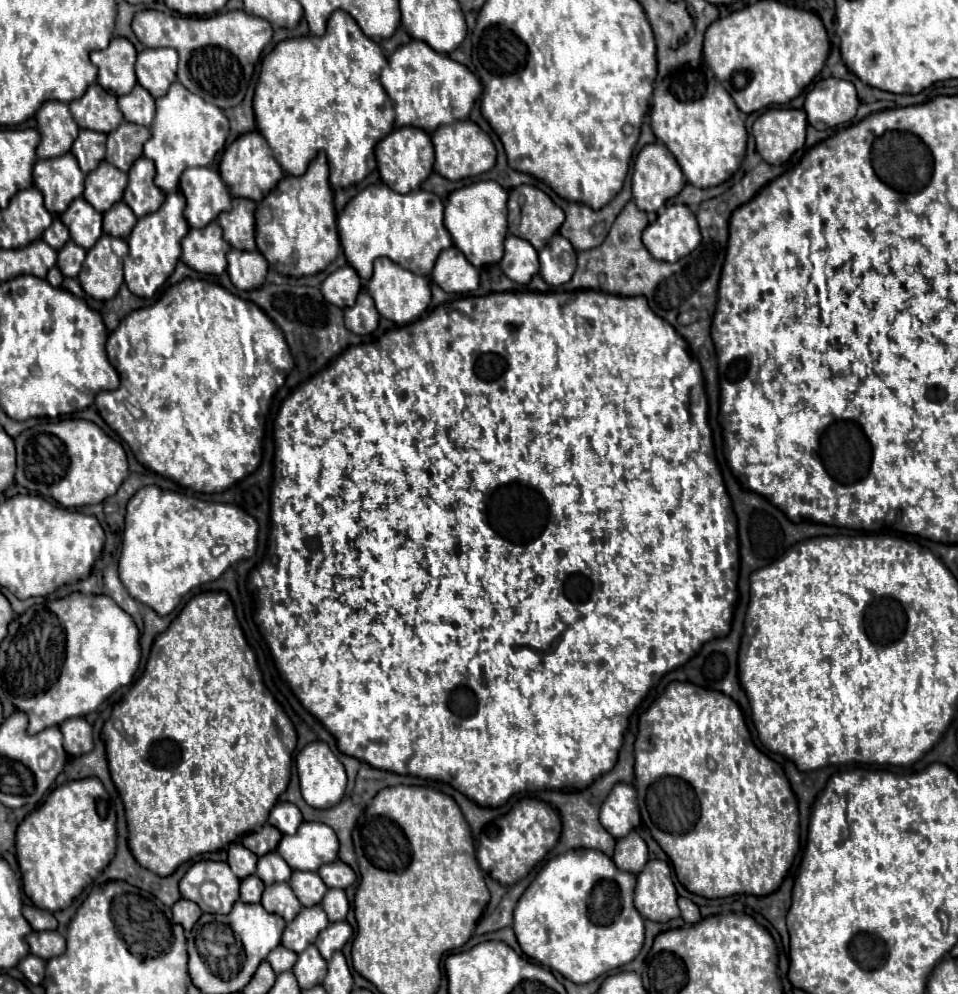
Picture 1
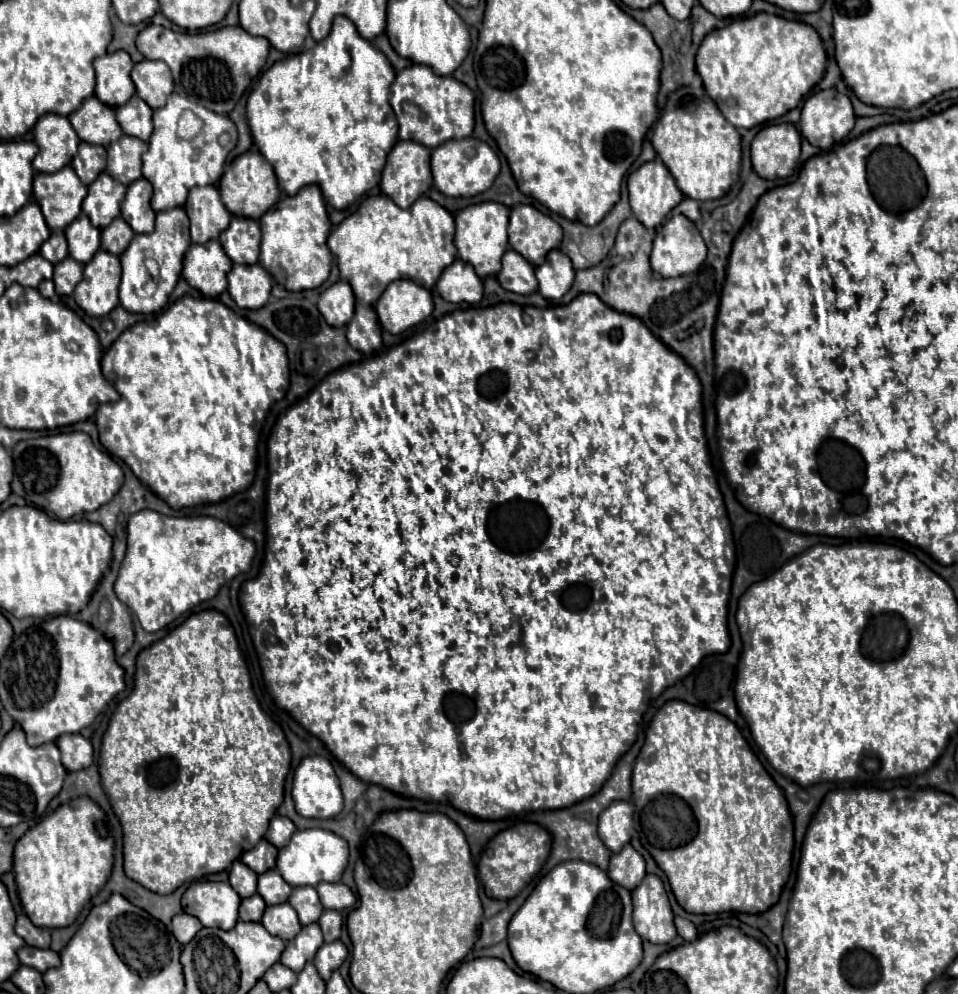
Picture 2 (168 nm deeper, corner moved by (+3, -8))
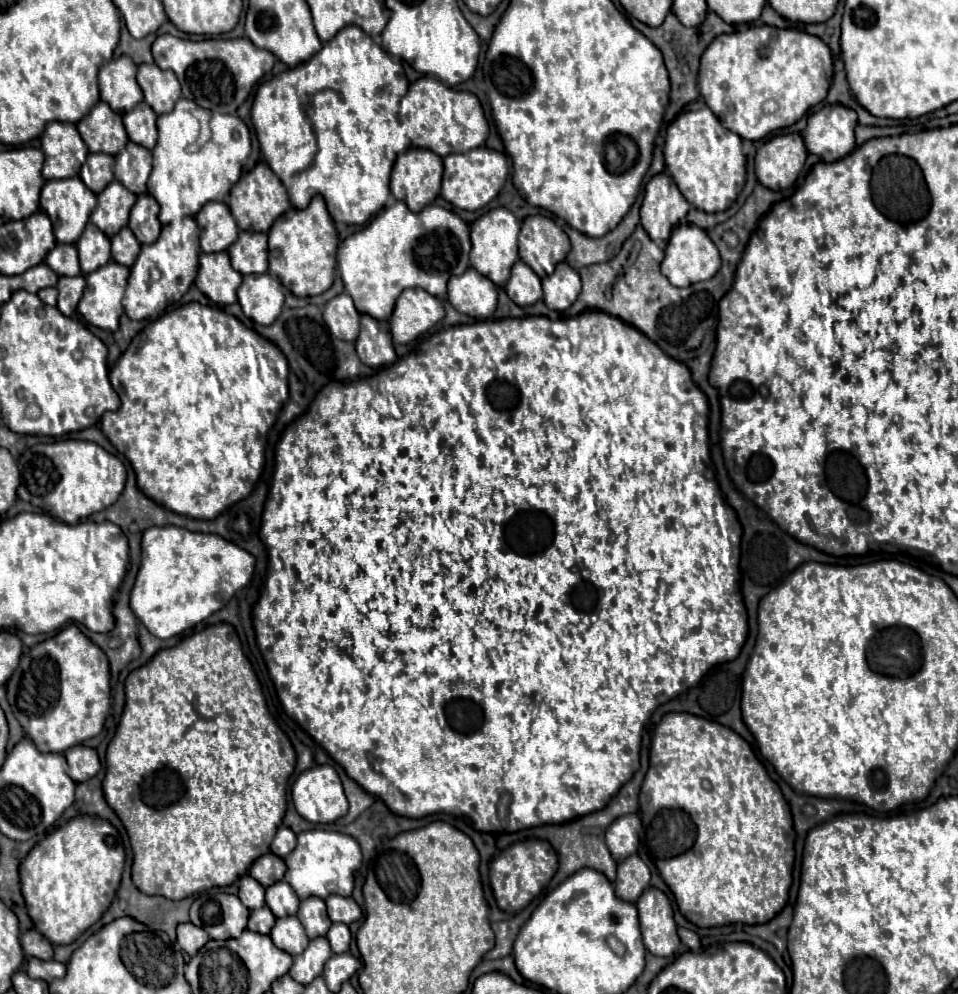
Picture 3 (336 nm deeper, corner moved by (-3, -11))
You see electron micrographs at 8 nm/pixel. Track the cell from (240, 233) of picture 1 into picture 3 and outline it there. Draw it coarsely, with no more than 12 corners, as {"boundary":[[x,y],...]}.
{"boundary":[[242,230],[228,248],[240,274],[268,270],[268,236]]}

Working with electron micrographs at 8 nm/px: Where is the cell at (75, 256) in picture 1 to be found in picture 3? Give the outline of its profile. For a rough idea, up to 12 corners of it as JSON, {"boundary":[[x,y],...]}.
{"boundary":[[84,276],[58,280],[58,310],[64,316],[76,312],[86,286]]}

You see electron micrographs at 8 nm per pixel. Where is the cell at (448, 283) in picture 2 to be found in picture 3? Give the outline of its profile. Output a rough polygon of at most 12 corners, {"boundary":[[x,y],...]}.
{"boundary":[[468,268],[448,284],[450,304],[490,318],[496,284]]}

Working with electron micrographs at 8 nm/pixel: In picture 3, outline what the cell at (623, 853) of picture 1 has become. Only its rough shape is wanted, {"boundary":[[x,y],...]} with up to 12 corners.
{"boundary":[[638,854],[618,864],[614,888],[636,902],[650,884],[650,870]]}

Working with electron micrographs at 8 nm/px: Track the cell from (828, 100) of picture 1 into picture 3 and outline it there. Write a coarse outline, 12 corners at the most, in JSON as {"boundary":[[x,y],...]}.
{"boundary":[[826,104],[808,116],[806,148],[836,162],[856,148],[856,112]]}

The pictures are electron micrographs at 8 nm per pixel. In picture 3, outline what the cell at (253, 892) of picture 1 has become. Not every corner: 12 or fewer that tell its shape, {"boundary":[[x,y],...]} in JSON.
{"boundary":[[262,906],[250,912],[248,930],[268,934],[276,916]]}

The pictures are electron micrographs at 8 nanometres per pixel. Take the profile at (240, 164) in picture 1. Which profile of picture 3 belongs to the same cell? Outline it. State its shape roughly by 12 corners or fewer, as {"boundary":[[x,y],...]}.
{"boundary":[[258,164],[234,184],[238,228],[268,232],[290,208],[278,176]]}

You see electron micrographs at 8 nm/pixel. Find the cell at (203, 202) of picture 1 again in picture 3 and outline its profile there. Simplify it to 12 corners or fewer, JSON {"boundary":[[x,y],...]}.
{"boundary":[[206,202],[194,216],[202,252],[222,252],[238,238],[224,202]]}

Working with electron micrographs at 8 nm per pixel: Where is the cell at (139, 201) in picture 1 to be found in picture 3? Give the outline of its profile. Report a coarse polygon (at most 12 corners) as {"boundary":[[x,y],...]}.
{"boundary":[[138,196],[130,230],[142,244],[158,240],[158,202]]}

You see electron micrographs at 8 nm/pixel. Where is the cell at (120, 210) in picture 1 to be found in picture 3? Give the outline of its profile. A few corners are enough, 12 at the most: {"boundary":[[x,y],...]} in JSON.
{"boundary":[[128,226],[112,236],[112,258],[132,266],[140,242]]}

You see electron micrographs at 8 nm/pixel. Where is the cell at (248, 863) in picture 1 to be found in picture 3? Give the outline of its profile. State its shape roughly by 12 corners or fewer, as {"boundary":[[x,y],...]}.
{"boundary":[[252,876],[238,880],[238,898],[250,910],[264,906],[264,888]]}

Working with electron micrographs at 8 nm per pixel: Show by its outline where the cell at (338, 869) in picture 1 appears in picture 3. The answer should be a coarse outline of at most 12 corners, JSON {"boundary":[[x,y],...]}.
{"boundary":[[328,896],[332,922],[350,924],[362,916],[350,896]]}

